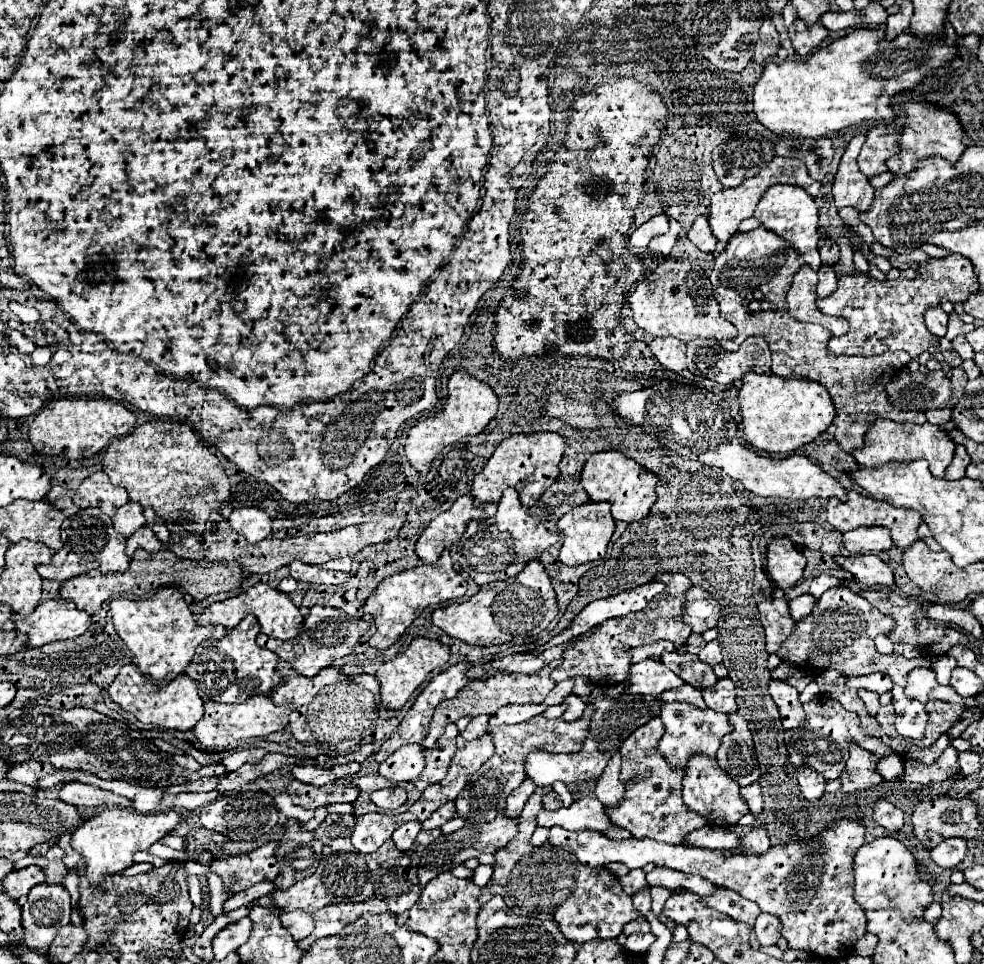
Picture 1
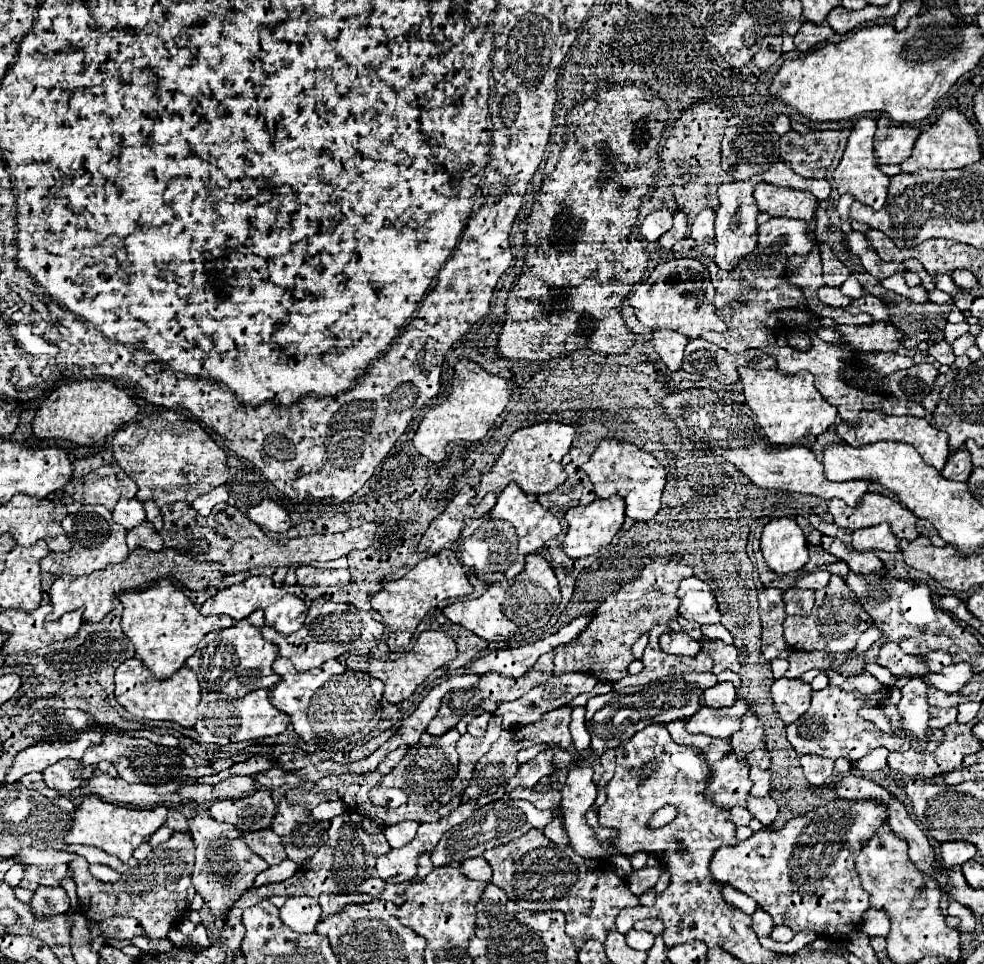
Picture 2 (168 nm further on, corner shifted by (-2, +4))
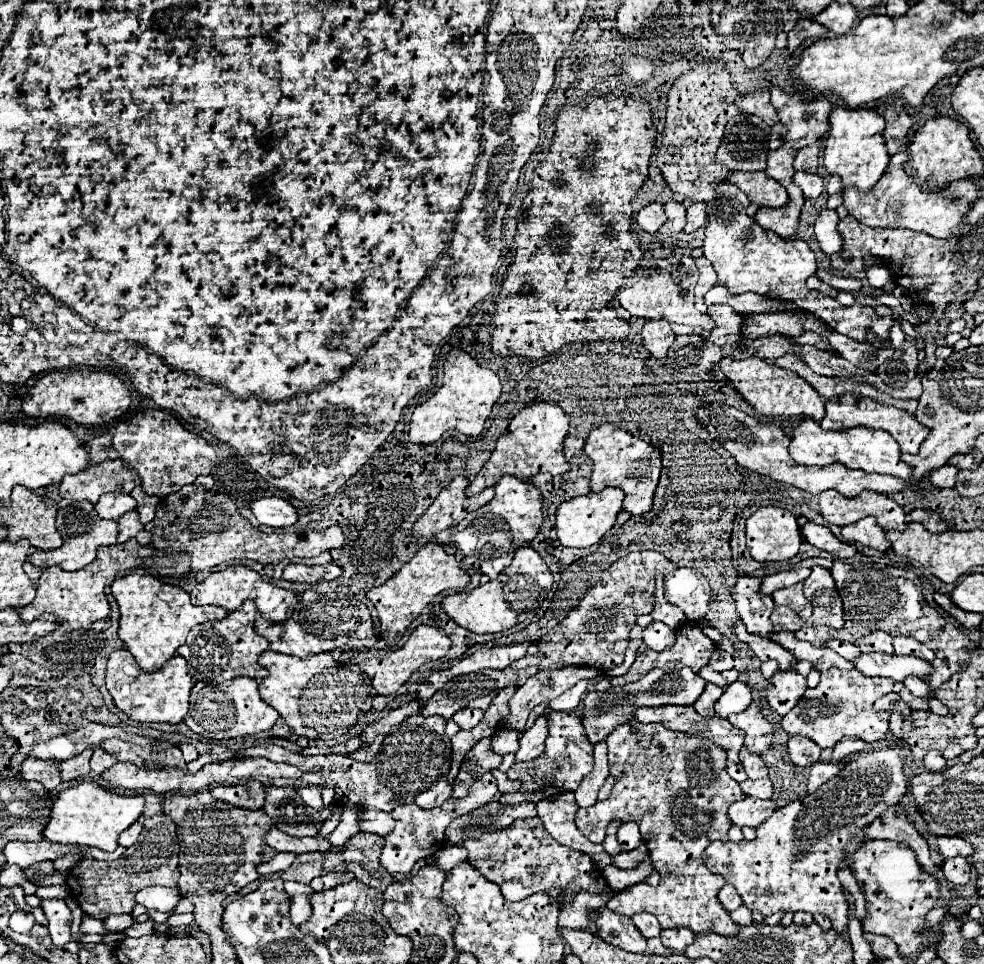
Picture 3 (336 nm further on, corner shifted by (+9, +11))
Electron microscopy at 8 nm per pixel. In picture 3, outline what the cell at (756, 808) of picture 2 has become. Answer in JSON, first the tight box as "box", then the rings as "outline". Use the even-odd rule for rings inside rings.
{"box":[741,778,771,798],"outline":[[[759,778],[759,780],[745,780],[741,782],[741,788],[745,796],[755,796],[755,798],[771,798],[771,780],[769,778]]]}

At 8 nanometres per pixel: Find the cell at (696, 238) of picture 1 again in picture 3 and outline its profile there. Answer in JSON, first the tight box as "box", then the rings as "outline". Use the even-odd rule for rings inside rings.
{"box":[685,202,707,232],"outline":[[[703,202],[691,204],[691,206],[687,208],[687,224],[685,224],[685,232],[695,232],[695,230],[699,230],[701,226],[705,226],[705,220],[707,220],[705,204],[703,204]]]}

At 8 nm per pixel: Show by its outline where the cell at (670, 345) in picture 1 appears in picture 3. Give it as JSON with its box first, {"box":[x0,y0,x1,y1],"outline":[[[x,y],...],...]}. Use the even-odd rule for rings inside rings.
{"box":[641,320,675,358],"outline":[[[649,320],[649,322],[645,322],[641,334],[643,334],[643,346],[655,358],[665,358],[669,346],[675,340],[675,334],[673,334],[671,324],[667,320]]]}

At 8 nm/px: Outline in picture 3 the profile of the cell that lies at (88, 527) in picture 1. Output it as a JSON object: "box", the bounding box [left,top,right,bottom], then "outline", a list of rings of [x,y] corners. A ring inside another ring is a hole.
{"box":[29,502,117,570],"outline":[[[73,502],[67,508],[61,508],[57,514],[57,530],[63,536],[63,546],[57,550],[47,552],[33,552],[29,556],[29,562],[39,568],[47,566],[59,566],[61,570],[81,570],[83,566],[91,564],[95,560],[95,552],[99,546],[109,546],[117,542],[117,522],[103,520],[97,516],[91,502]]]}

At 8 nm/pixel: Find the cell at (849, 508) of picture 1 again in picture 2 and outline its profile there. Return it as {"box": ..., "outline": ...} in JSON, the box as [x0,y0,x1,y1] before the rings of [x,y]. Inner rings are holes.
{"box":[828,493,918,541],"outline":[[[866,493],[856,507],[848,507],[844,501],[832,499],[828,509],[834,517],[834,523],[848,531],[890,523],[892,533],[898,539],[914,541],[918,537],[918,531],[914,527],[916,515],[902,503],[880,493]]]}

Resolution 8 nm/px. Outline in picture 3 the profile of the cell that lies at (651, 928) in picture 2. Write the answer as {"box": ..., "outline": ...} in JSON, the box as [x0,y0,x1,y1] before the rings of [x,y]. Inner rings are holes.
{"box":[631,912,661,938],"outline":[[[641,912],[641,914],[635,914],[631,920],[633,920],[633,924],[639,928],[639,932],[641,932],[645,938],[659,936],[659,932],[661,932],[661,926],[659,926],[659,922],[657,922],[657,918],[655,918],[653,914]]]}

